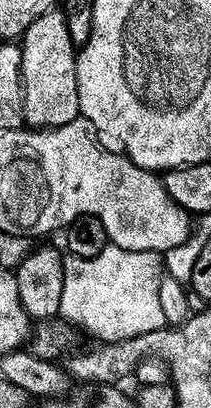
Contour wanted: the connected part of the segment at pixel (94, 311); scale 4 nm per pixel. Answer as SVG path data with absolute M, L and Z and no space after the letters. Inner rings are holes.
M108 244L91 259L67 256L63 259L64 284L59 314L62 319L80 331L88 330L100 343L128 340L145 332L153 332L168 325L165 312L161 312L159 280L161 258L156 252L133 252Z

